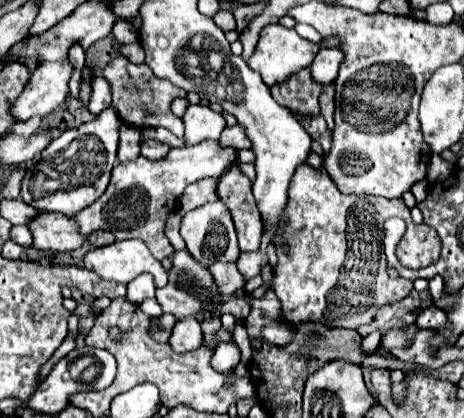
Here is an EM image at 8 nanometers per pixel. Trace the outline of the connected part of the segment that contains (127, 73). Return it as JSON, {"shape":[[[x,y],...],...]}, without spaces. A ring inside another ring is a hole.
{"shape":[[[117,56],[107,68],[104,68],[103,76],[109,80],[111,90],[113,90],[113,104],[111,106],[117,110],[117,114],[121,116],[123,122],[133,124],[137,128],[163,126],[163,128],[171,130],[177,138],[183,138],[183,134],[185,134],[183,120],[175,114],[171,114],[169,104],[173,98],[186,97],[185,90],[179,90],[168,80],[157,78],[145,64],[137,66],[137,64],[129,62],[125,56]]]}

